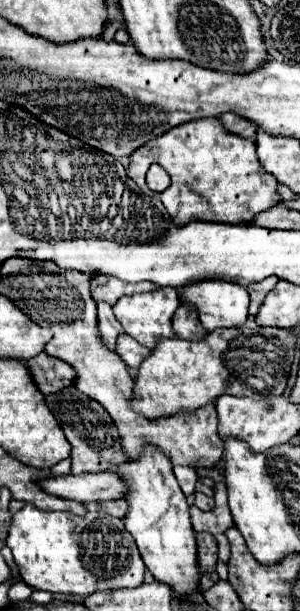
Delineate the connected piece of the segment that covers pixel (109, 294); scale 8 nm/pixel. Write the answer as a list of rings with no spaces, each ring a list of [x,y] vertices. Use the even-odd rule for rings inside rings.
[[[99,274],[99,276],[93,276],[91,280],[91,296],[95,302],[109,302],[109,304],[115,304],[123,294],[135,294],[135,292],[149,292],[149,290],[155,290],[157,284],[153,282],[123,282],[115,276],[105,276],[105,274]]]

